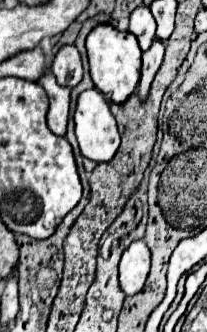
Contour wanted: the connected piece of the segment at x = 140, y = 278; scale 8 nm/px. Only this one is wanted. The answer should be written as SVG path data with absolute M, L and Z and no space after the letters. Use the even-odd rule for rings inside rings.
M134 240L120 260L120 288L132 296L144 288L150 272L150 250L144 240Z

